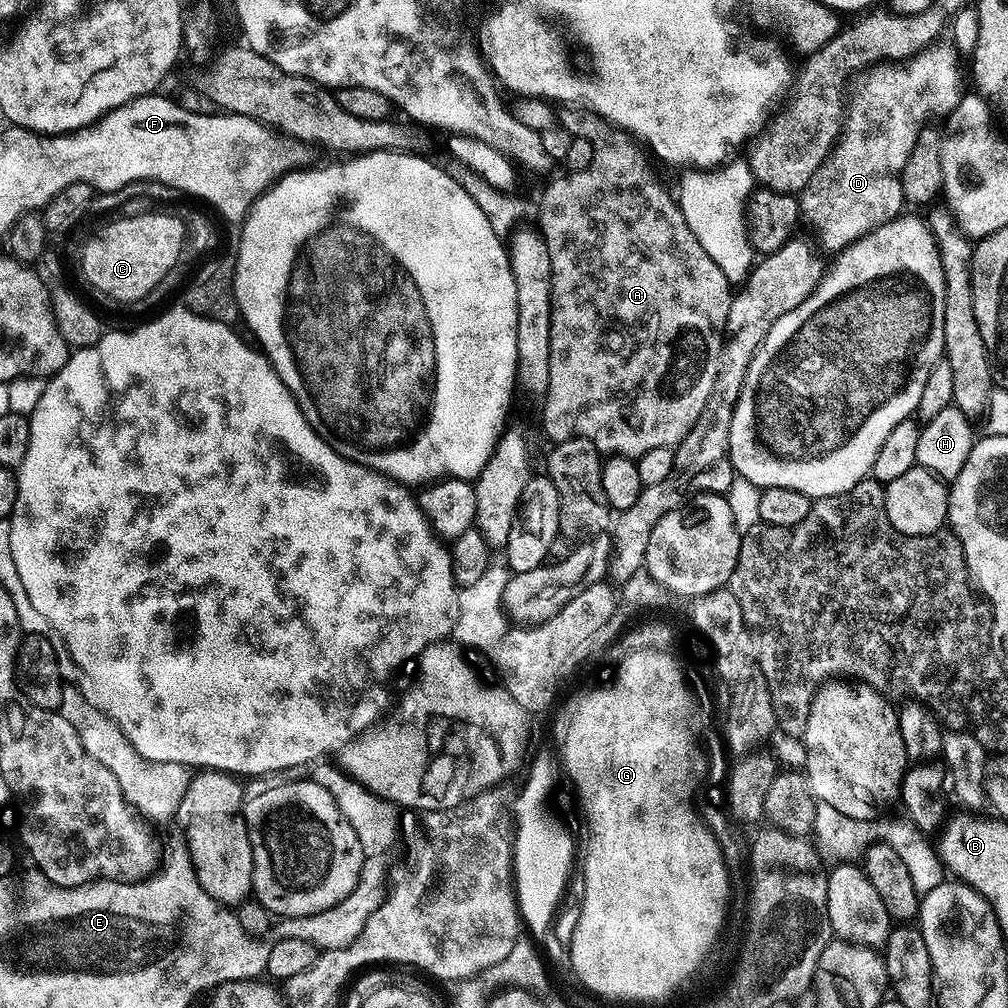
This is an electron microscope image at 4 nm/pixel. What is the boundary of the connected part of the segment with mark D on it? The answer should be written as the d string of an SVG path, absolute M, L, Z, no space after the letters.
M929 46L922 52L917 52L915 56L911 57L902 68L896 68L894 66L888 66L885 72L880 72L864 89L860 92L860 97L856 100L856 105L851 105L850 115L845 119L844 126L840 134L839 140L836 141L834 147L832 147L832 153L825 158L822 162L822 166L818 166L818 170L814 174L814 178L810 178L806 191L799 197L800 211L805 221L809 220L810 223L816 227L817 232L820 234L819 243L825 244L828 248L836 248L835 250L843 250L848 245L853 244L856 240L862 239L868 232L872 232L878 226L882 226L887 220L894 220L897 216L901 215L902 209L905 207L906 201L902 194L902 182L900 181L900 175L902 174L902 166L906 166L906 158L918 135L918 126L925 123L924 120L928 115L933 112L934 115L940 116L940 118L947 117L948 113L954 110L954 106L960 101L962 95L962 89L960 89L960 68L956 65L954 56L952 54L953 49L948 48L936 48L937 46Z

